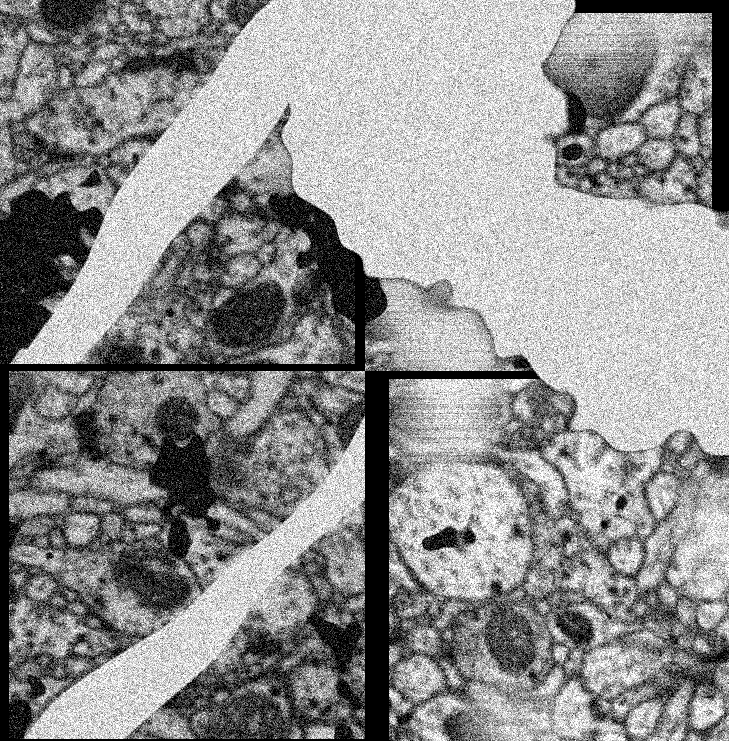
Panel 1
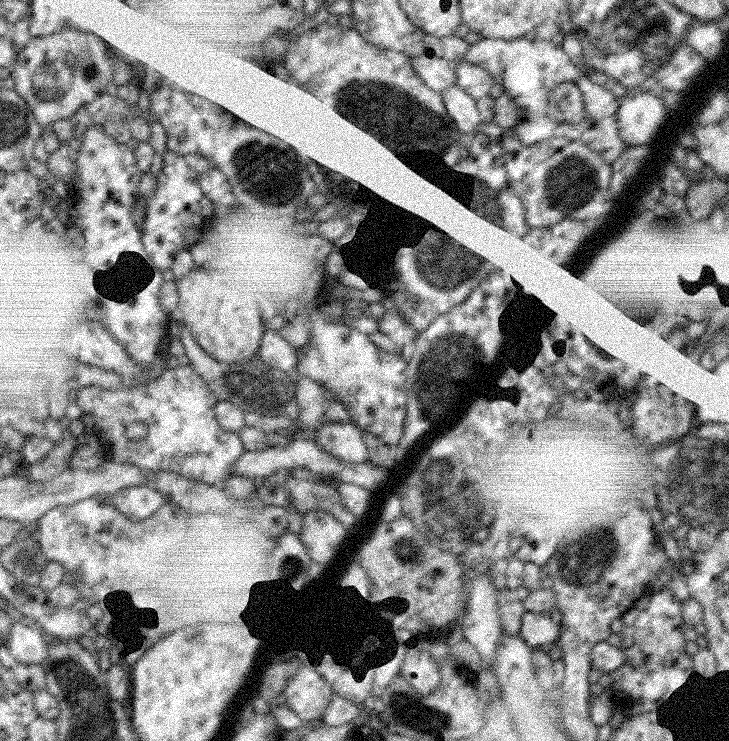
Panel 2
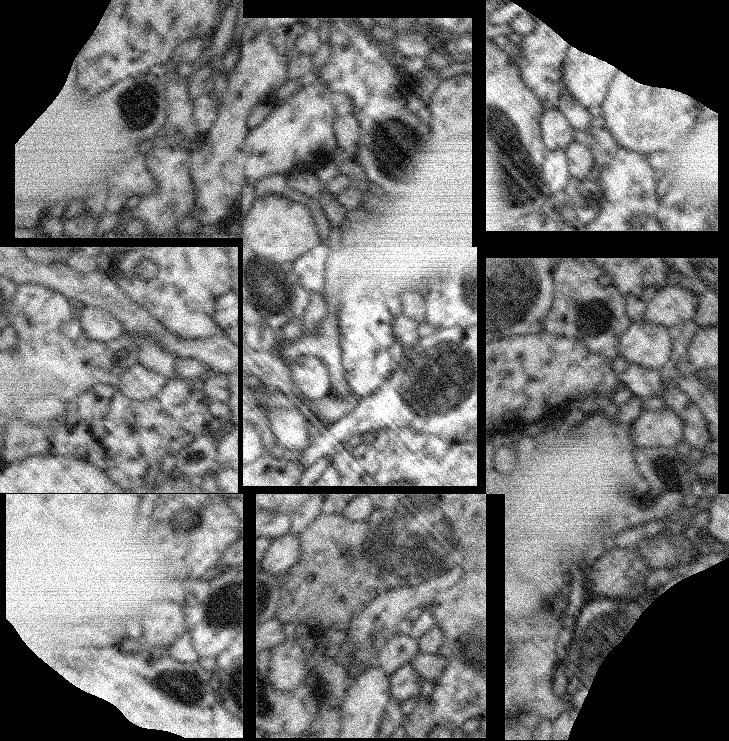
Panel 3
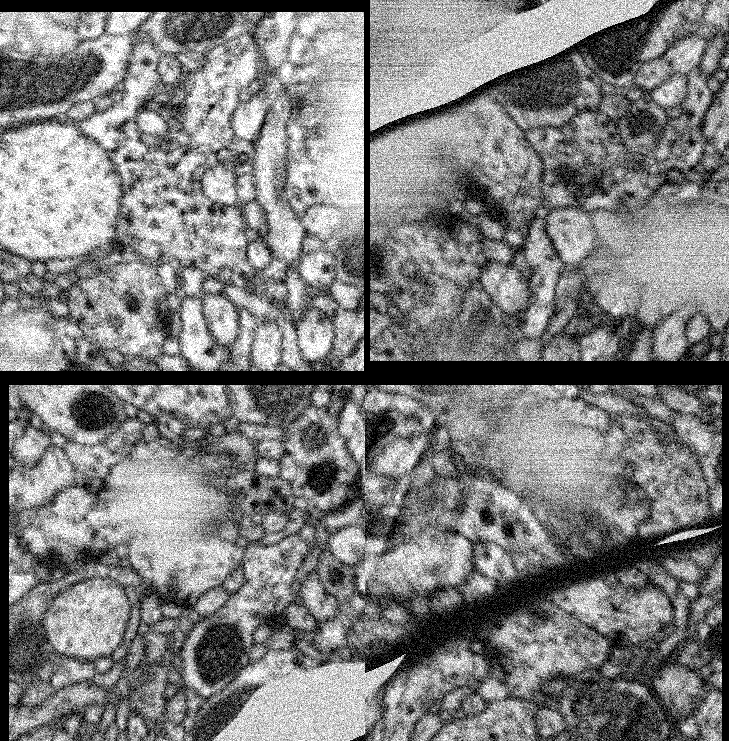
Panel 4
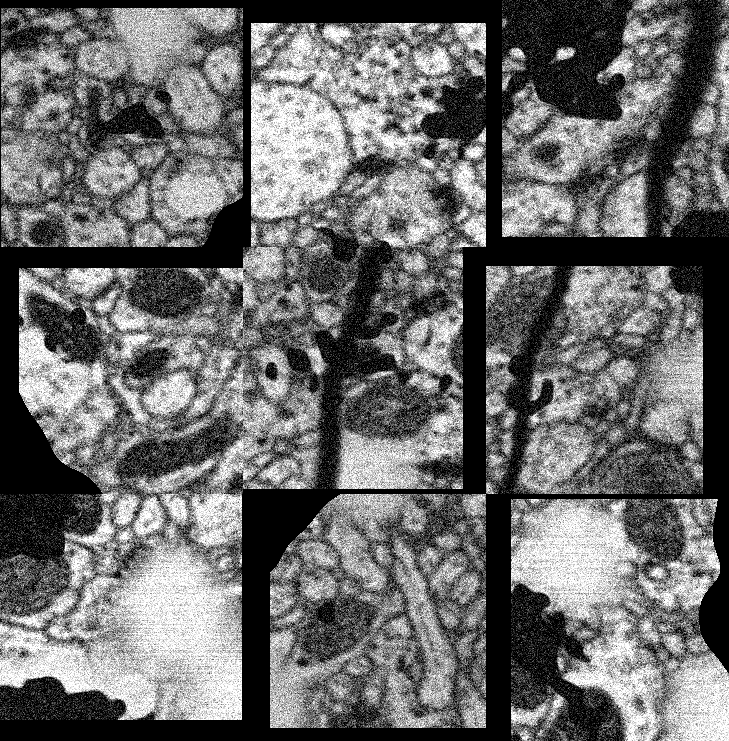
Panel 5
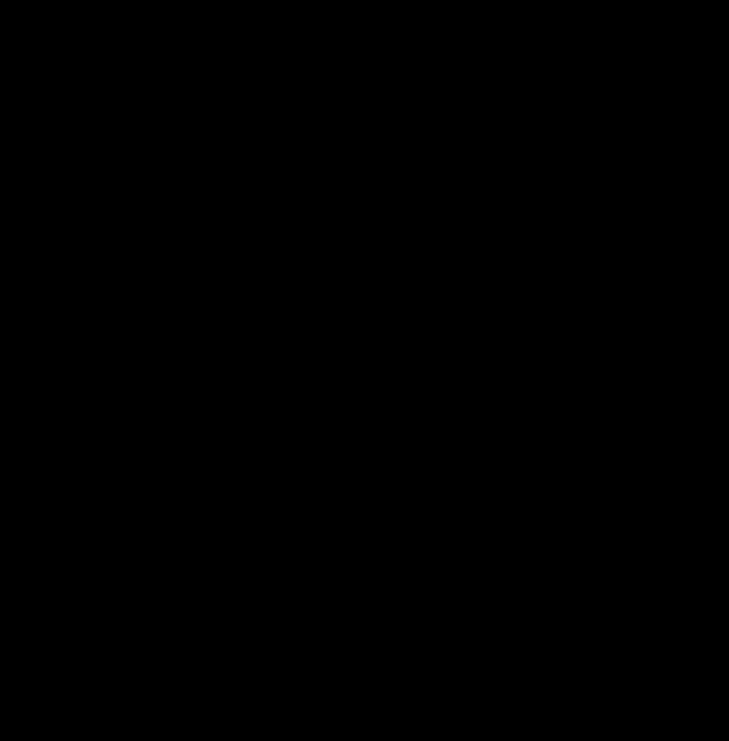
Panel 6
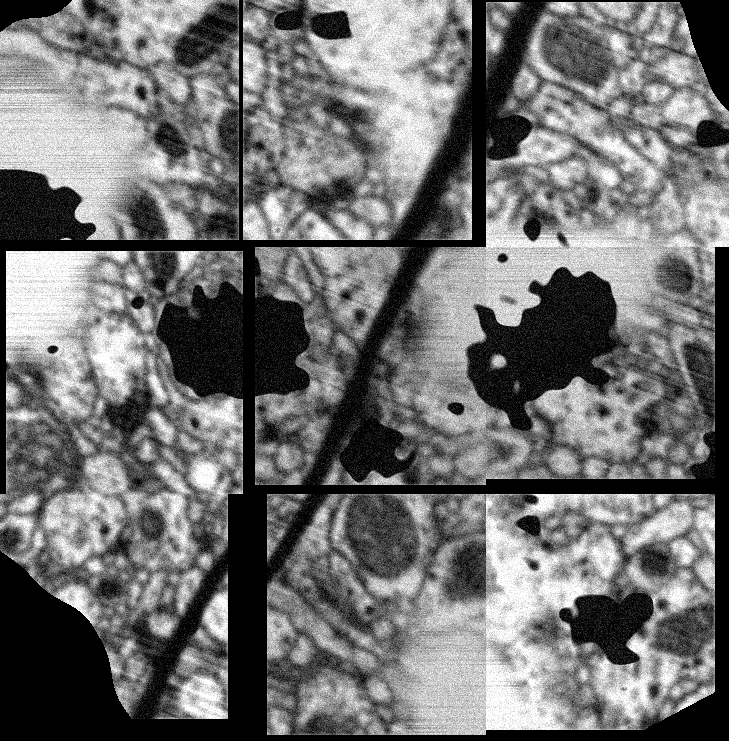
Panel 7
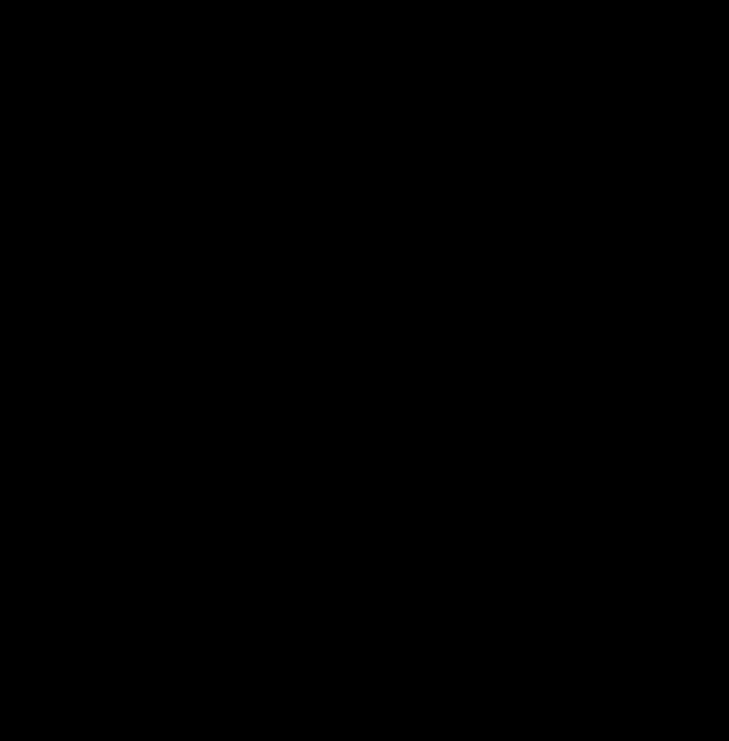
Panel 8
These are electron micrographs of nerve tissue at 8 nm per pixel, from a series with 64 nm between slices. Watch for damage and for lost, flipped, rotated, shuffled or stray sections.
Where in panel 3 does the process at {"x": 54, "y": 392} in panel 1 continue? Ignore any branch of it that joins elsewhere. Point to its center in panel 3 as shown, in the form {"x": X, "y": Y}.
{"x": 287, "y": 669}

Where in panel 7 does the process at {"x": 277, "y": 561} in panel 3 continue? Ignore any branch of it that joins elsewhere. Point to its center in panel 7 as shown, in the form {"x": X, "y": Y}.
{"x": 252, "y": 224}

